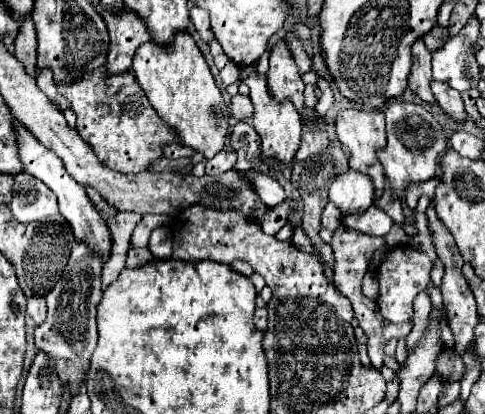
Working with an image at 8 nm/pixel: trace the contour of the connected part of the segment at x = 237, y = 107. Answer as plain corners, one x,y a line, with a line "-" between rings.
236,94
236,96
232,98
230,110
232,110
232,116
234,116
236,120
244,120
244,122
248,122
248,120
252,118
252,112
254,112
250,98
248,98
248,96
242,96
242,94

